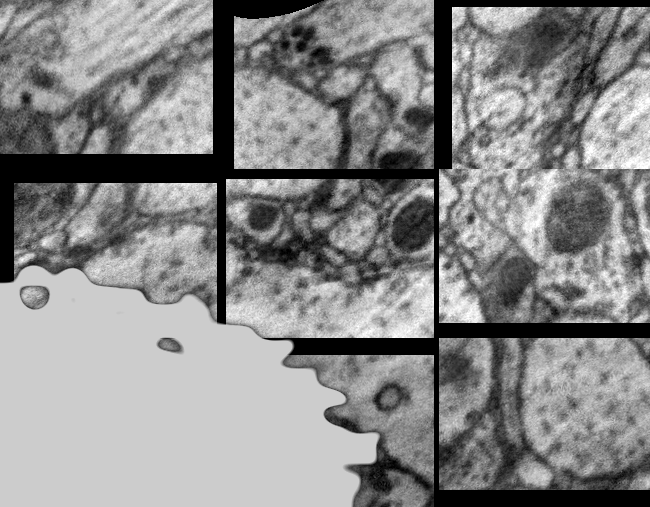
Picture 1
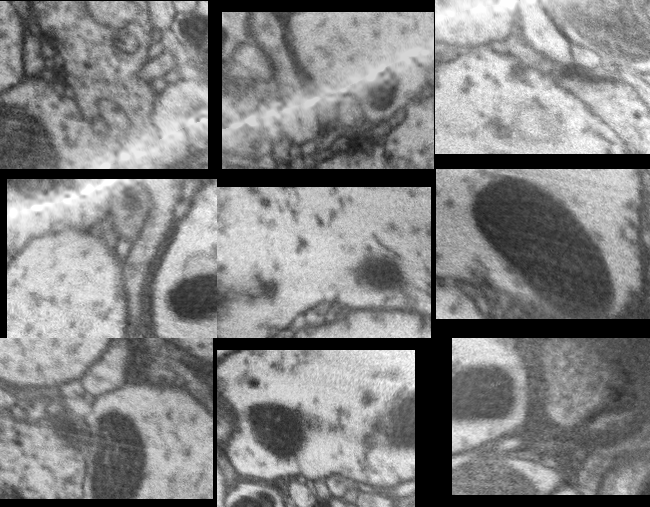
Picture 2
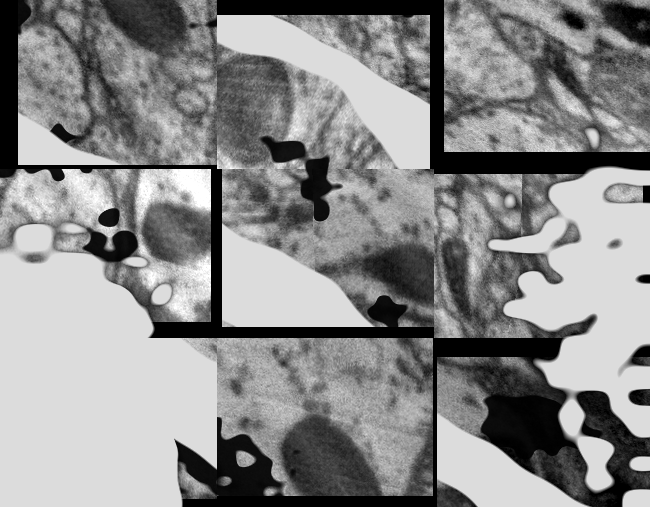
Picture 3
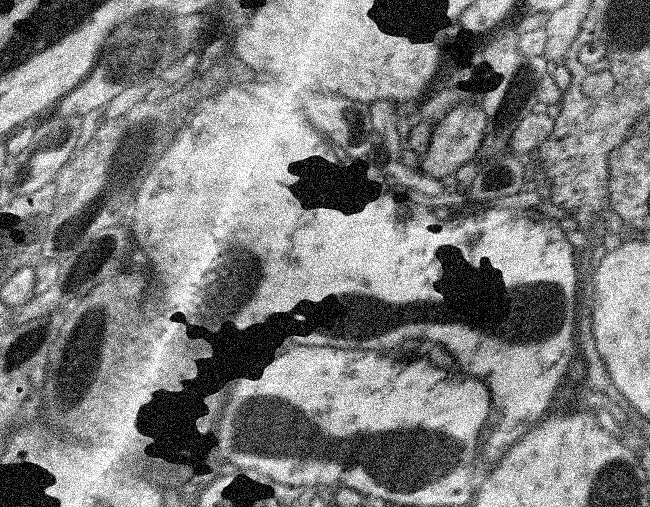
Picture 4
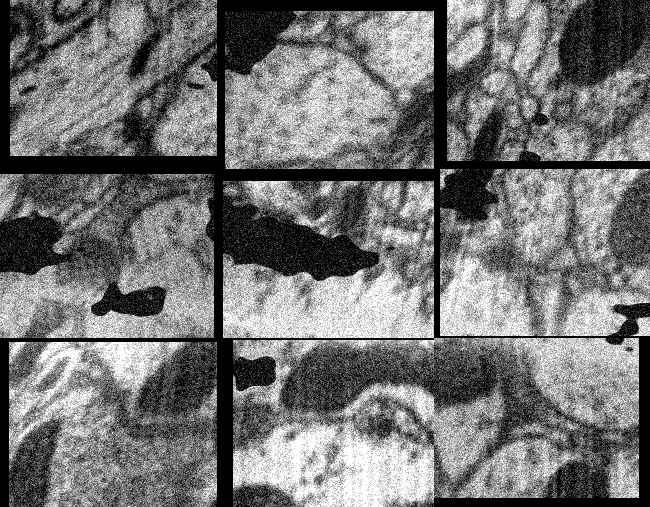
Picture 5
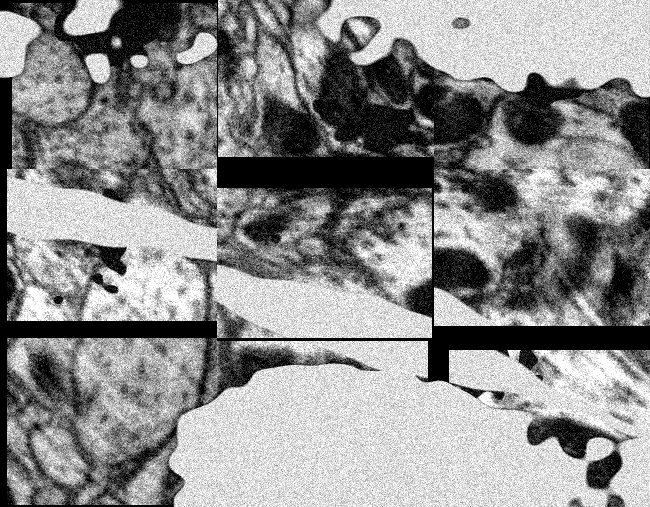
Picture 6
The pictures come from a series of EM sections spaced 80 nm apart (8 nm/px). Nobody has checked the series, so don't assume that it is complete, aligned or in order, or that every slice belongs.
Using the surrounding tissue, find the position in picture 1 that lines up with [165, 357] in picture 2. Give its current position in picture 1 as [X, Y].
[470, 455]

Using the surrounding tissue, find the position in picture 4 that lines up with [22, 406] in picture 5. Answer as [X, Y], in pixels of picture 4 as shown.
[72, 280]

